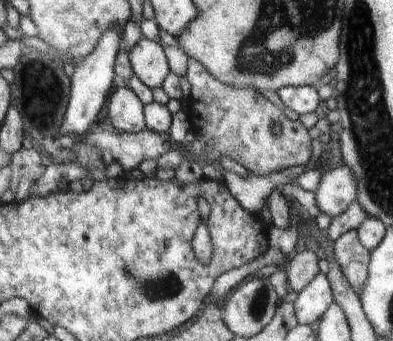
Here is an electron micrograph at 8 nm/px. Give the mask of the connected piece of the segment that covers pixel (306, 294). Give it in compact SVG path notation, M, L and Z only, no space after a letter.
M319 272L307 287L298 293L294 302L296 320L299 324L311 325L320 320L333 302L334 297L328 277Z

